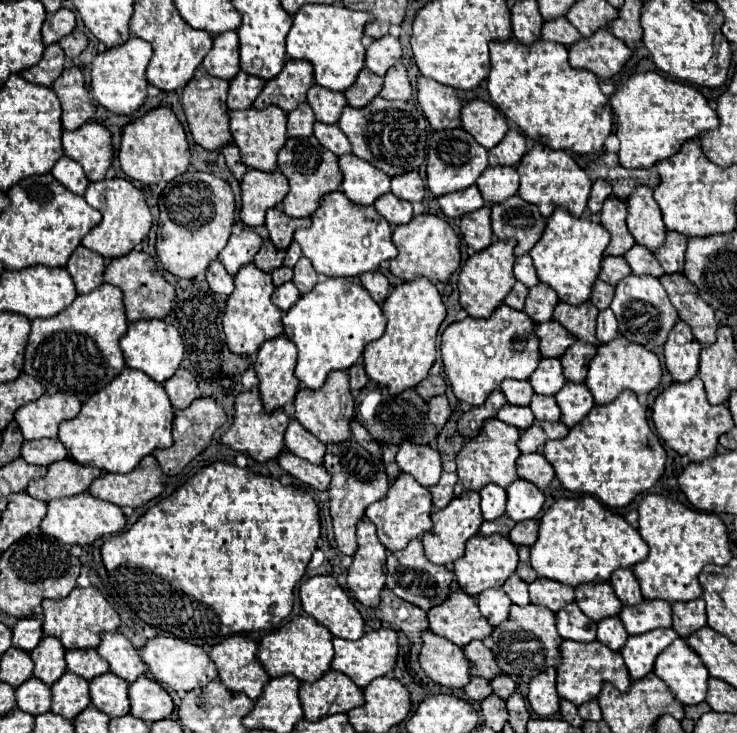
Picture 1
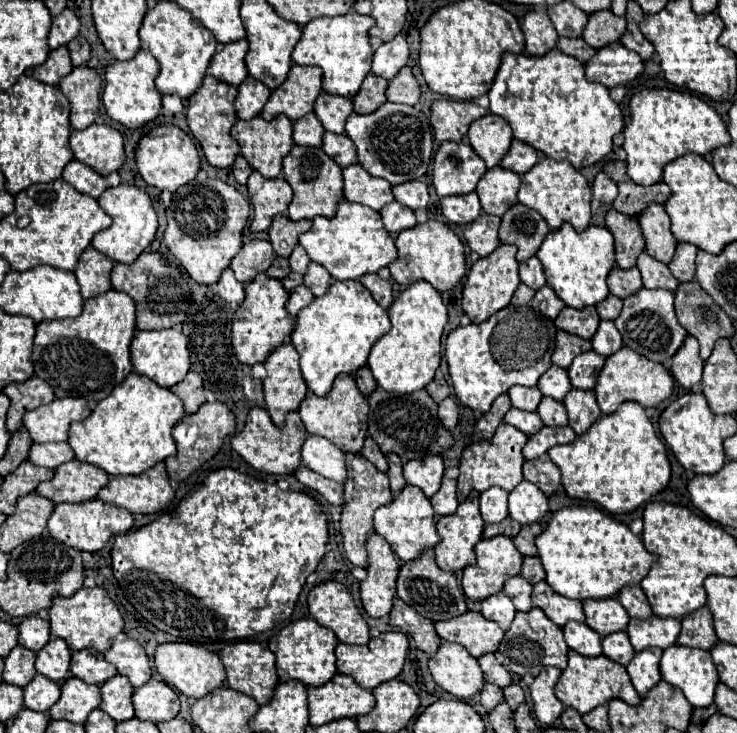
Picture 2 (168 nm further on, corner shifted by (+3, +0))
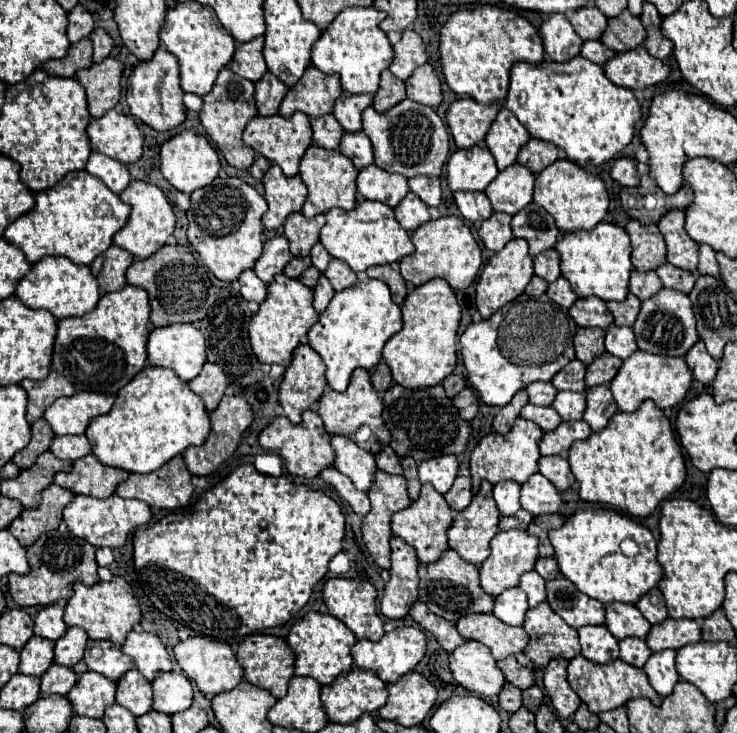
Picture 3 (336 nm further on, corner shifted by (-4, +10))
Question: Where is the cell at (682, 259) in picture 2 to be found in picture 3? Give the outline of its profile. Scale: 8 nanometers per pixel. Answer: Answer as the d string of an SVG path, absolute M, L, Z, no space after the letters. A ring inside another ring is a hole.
M700 246L700 264L698 264L700 276L714 276L720 278L720 268L716 262L716 252L710 246Z

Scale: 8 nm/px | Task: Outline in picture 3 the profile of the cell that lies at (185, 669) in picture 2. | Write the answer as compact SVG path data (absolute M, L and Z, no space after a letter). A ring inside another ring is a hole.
M194 636L194 638L178 642L174 646L174 656L176 656L176 662L182 668L184 676L188 680L192 680L200 688L200 692L204 692L208 698L216 696L220 692L232 690L244 678L244 670L238 664L236 654L224 642L216 642L216 640L210 640L210 638L204 638L204 636Z

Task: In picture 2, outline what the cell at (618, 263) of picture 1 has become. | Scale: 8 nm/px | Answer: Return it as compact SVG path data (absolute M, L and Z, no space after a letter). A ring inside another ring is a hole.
M615 266L607 276L607 286L609 286L611 294L625 298L625 296L631 296L633 292L637 292L637 288L641 288L643 284L641 284L641 274L635 266L627 268L627 270L621 270L619 266Z

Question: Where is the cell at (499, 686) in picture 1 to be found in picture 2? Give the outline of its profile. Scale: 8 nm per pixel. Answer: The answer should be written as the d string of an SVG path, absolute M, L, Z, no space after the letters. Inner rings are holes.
M509 684L507 688L503 688L503 696L505 696L505 702L511 706L511 710L517 708L517 704L521 704L525 700L523 688L517 684Z

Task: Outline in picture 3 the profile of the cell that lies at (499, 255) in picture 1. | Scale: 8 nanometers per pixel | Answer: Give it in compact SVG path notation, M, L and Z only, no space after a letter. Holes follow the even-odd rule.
M510 240L504 250L496 252L488 264L484 266L478 284L476 284L476 306L478 312L482 314L482 318L490 318L494 312L498 312L502 306L506 306L508 302L512 302L514 298L518 298L524 288L528 286L530 278L534 276L534 266L532 266L532 256L528 254L528 242L524 240Z

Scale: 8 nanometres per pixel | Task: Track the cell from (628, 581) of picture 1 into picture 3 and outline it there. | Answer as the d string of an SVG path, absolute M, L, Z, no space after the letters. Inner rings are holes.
M658 588L652 594L648 594L648 598L640 598L640 602L636 606L650 624L660 624L660 622L664 622L664 618L668 618L664 596Z

